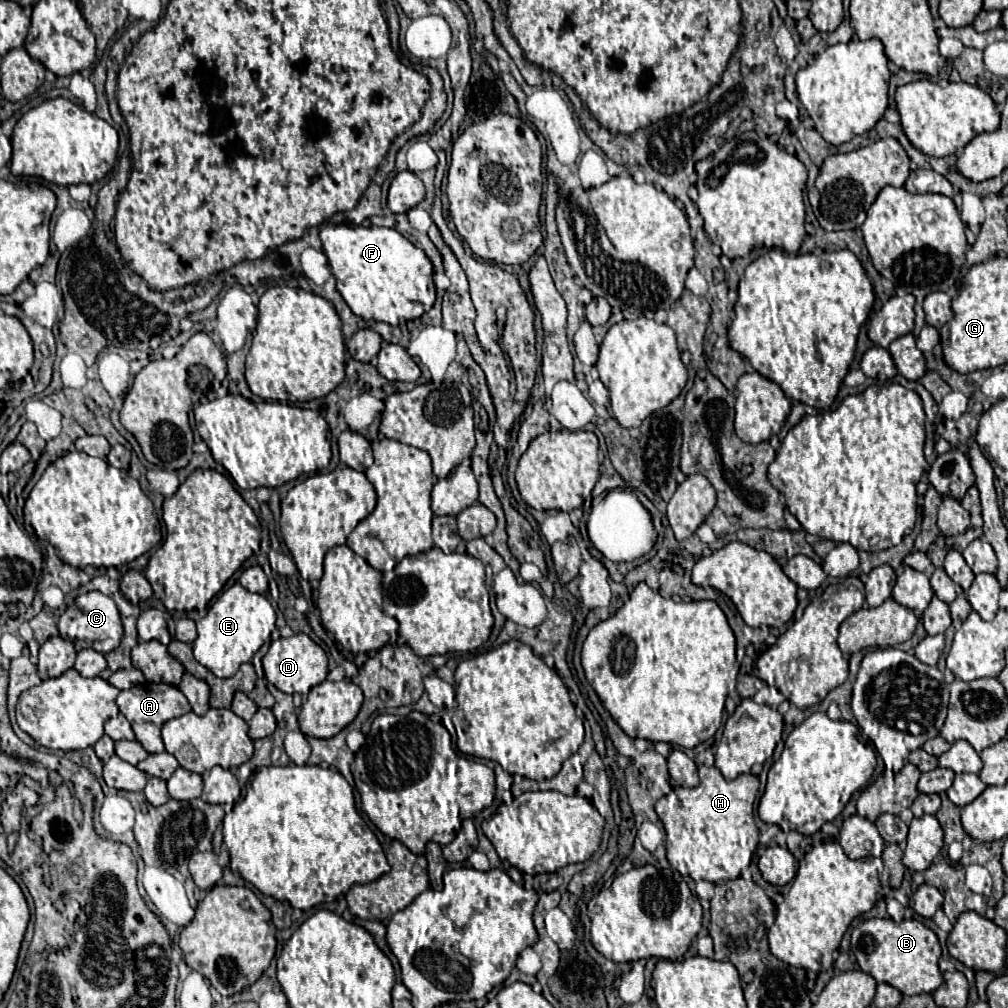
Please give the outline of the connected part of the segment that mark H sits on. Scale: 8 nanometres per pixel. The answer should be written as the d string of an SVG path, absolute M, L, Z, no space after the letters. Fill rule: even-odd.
M700 768L700 784L696 788L674 788L670 794L656 802L656 814L666 830L666 856L668 862L692 880L708 880L712 884L728 882L740 876L750 866L754 850L758 846L758 826L754 822L754 800L758 794L758 778L754 774L742 774L734 780L724 780L718 768Z

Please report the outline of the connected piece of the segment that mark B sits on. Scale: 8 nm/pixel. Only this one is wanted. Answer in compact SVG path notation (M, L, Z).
M890 918L862 920L852 928L852 940L850 942L852 942L850 952L856 956L860 970L870 974L876 982L886 982L886 984L898 988L902 994L908 994L908 996L916 996L922 992L930 994L942 984L942 974L938 972L938 958L940 958L942 950L940 950L938 938L928 926L924 926L918 920L902 920L902 922L894 922Z

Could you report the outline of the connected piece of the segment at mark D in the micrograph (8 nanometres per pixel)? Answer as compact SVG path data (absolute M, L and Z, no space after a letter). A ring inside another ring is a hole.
M294 634L290 638L274 640L270 644L266 656L262 658L262 664L264 664L264 674L266 674L268 682L286 694L298 692L298 694L306 696L314 686L324 682L326 674L328 674L326 652L306 634Z

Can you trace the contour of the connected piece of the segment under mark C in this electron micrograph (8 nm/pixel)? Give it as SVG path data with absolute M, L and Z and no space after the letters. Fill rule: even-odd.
M88 592L88 594L78 596L74 600L74 604L70 608L66 608L66 612L60 616L58 630L60 630L62 638L74 642L76 650L92 648L92 650L98 650L100 654L112 652L120 644L122 634L124 634L122 620L120 620L114 600L102 592Z

